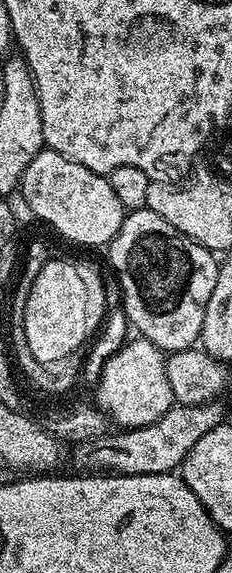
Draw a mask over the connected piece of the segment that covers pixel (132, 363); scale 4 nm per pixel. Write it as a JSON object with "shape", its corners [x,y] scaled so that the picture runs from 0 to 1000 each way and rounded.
{"shape":[[[608,586],[552,593],[474,623],[405,679],[405,705],[491,740],[496,735],[513,740],[500,743],[530,749],[603,749],[642,738],[677,738],[677,731],[694,731],[694,724],[711,724],[711,717],[728,717],[759,705],[746,682],[728,675],[703,611]]]}

